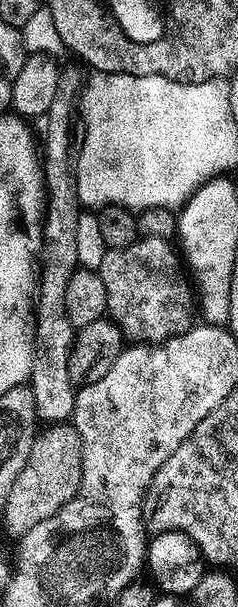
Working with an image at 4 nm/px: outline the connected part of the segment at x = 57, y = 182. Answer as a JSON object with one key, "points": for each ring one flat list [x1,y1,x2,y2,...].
{"points":[[64,70,60,74,58,95,41,123,41,166,45,202,43,239,39,242,37,256,37,290,33,300,33,357,29,390,35,402,36,416,47,425,70,420,75,414,77,387,69,377,69,353,71,346,75,344,77,329,69,321,69,313,65,313,65,289,69,285,69,277,73,277,73,273,80,266,74,234,77,233,81,204,75,189,73,143,71,147,71,111,73,115,73,100,80,83,81,78,79,79,75,71]]}

